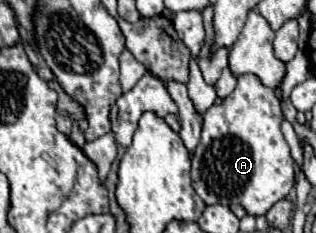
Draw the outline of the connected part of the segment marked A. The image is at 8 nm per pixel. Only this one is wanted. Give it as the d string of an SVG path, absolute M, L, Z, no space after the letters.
M245 74L237 80L237 88L221 106L211 106L203 116L201 140L191 158L193 188L205 204L241 204L249 216L265 216L267 210L285 200L295 184L295 160L281 132L281 104L273 90L263 86L257 76Z

